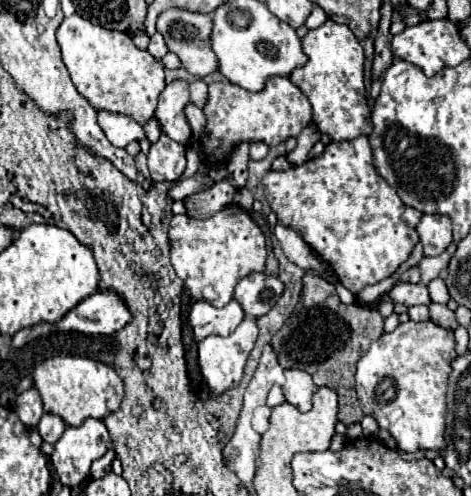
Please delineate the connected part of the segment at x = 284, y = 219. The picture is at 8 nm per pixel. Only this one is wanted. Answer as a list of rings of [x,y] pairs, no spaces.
[[[359,136],[349,142],[329,142],[321,156],[285,172],[269,170],[265,176],[265,198],[271,210],[277,214],[277,220],[295,230],[319,254],[319,258],[333,268],[339,282],[353,294],[359,294],[367,284],[377,284],[391,276],[399,264],[409,258],[413,246],[419,242],[417,232],[403,224],[401,216],[405,204],[373,166],[373,154],[367,136]]]

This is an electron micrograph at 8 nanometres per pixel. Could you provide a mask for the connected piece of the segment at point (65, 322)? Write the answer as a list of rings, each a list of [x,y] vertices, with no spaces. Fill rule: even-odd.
[[[113,288],[91,294],[65,314],[55,330],[75,330],[83,334],[113,334],[131,322],[133,314],[123,296]]]

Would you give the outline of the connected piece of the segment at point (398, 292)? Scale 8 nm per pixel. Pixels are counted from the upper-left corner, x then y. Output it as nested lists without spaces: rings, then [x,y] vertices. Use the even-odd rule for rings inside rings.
[[[399,282],[391,288],[389,296],[393,298],[393,302],[405,304],[405,306],[415,306],[415,304],[429,304],[429,292],[427,286],[423,284],[411,284],[411,282]]]

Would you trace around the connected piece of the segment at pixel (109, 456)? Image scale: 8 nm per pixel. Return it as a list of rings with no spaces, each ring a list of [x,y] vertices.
[[[109,448],[109,450],[105,452],[105,456],[101,456],[99,460],[95,460],[95,462],[93,462],[93,466],[91,466],[91,480],[101,478],[101,476],[105,476],[107,472],[111,472],[111,464],[113,464],[113,460],[115,460],[115,458],[117,458],[115,450],[113,450],[113,448]]]

